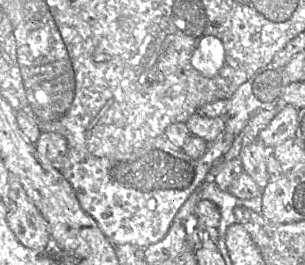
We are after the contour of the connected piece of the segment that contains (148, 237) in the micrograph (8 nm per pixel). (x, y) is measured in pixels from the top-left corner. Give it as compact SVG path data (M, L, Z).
M224 130L217 139L208 143L207 150L198 158L192 158L175 147L165 134L142 149L122 156L95 157L85 149L68 148L60 171L71 184L81 208L96 221L114 246L130 244L145 249L165 237L180 208L205 181L211 179L210 171L228 152L234 139L233 133Z

